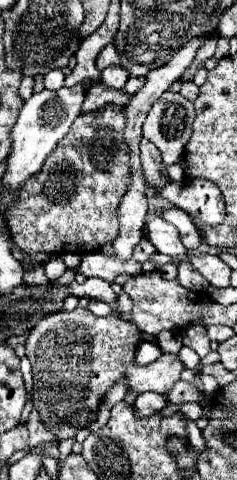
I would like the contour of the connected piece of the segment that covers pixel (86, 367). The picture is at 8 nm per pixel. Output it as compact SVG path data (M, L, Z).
M80 306L72 312L46 316L28 334L26 358L32 364L34 406L58 440L74 438L80 428L94 422L106 392L124 376L130 378L130 390L136 394L148 390L158 394L170 392L172 384L180 380L184 364L176 354L162 354L156 362L138 366L134 356L140 342L140 330L132 322L118 316L94 316L88 308Z

